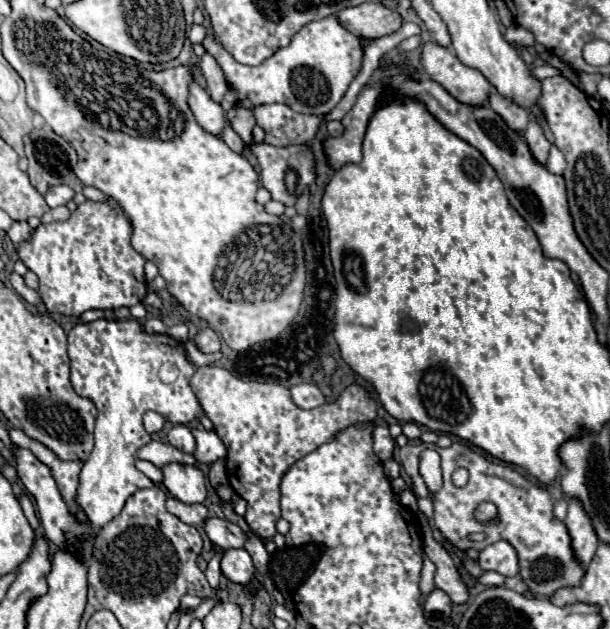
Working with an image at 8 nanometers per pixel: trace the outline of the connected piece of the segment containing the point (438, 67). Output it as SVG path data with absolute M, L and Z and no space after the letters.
M434 41L422 47L422 69L430 79L440 83L454 99L466 105L486 105L492 85L488 79L472 67L460 63L460 59L448 49Z

